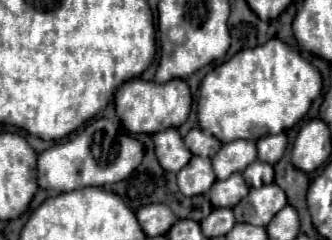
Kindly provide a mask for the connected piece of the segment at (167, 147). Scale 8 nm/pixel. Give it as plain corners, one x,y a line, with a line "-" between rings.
166,129
162,133
156,133
154,147
156,147
156,157
162,165
162,169
172,171
172,173
178,173
184,165
188,165
188,161
192,157
192,153
186,149
186,145
176,129

